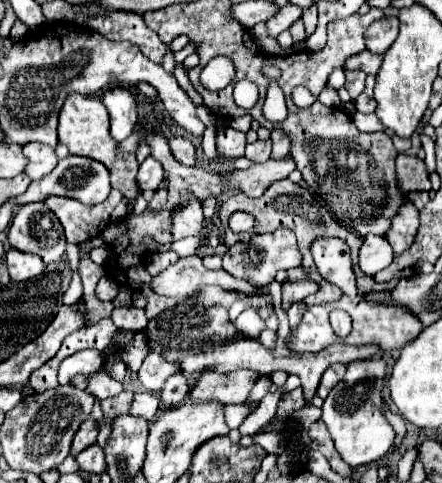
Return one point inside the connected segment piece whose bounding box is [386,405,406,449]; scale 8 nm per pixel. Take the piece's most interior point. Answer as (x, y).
(398, 423)

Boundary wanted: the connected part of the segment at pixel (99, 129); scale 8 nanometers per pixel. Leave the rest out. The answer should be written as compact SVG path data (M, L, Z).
M78 93L70 95L60 111L60 125L58 125L58 141L64 143L72 155L90 157L94 161L100 161L108 167L112 177L112 187L120 189L126 199L136 199L140 195L140 187L136 183L136 171L138 161L134 153L126 153L118 149L118 141L110 137L110 119L106 113L106 107L96 97L82 97Z

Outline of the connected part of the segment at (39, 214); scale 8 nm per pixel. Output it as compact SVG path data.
M28 203L20 207L10 225L8 241L14 249L42 257L46 265L60 261L66 249L64 229L44 203Z

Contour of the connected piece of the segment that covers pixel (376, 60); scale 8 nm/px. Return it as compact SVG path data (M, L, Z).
M362 51L358 55L352 55L346 61L346 69L362 69L366 75L376 75L380 65L382 65L382 55L376 55L370 51Z

